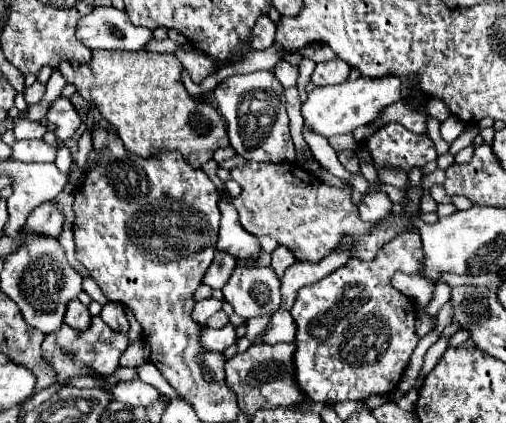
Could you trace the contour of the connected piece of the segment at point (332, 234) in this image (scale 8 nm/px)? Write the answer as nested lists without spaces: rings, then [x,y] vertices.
[[[248,161],[240,167],[234,167],[230,177],[242,187],[238,197],[230,197],[230,203],[238,211],[242,229],[254,237],[274,237],[280,245],[288,247],[298,261],[312,263],[318,263],[336,247],[340,247],[344,235],[350,235],[354,241],[350,251],[352,259],[372,261],[384,243],[408,231],[410,219],[418,213],[420,199],[424,195],[422,187],[406,183],[406,205],[402,205],[404,215],[388,215],[374,223],[362,223],[358,217],[358,207],[352,203],[352,187],[326,185],[298,163],[268,165]]]

